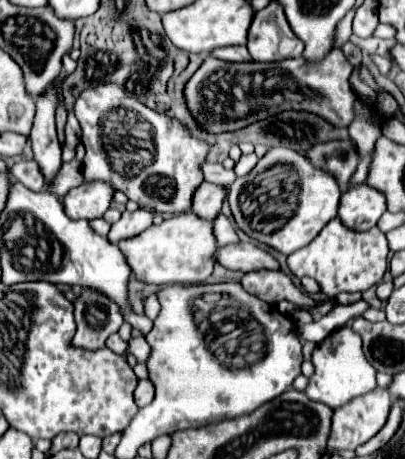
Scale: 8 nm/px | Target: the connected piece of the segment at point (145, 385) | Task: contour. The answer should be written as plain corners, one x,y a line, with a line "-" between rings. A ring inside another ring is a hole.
146,378
146,380
140,380
138,382
138,388
136,388
136,392
134,392
134,398
136,398
136,404
142,408
142,406
146,406
146,404
150,404
152,402
152,398
154,398
154,384

